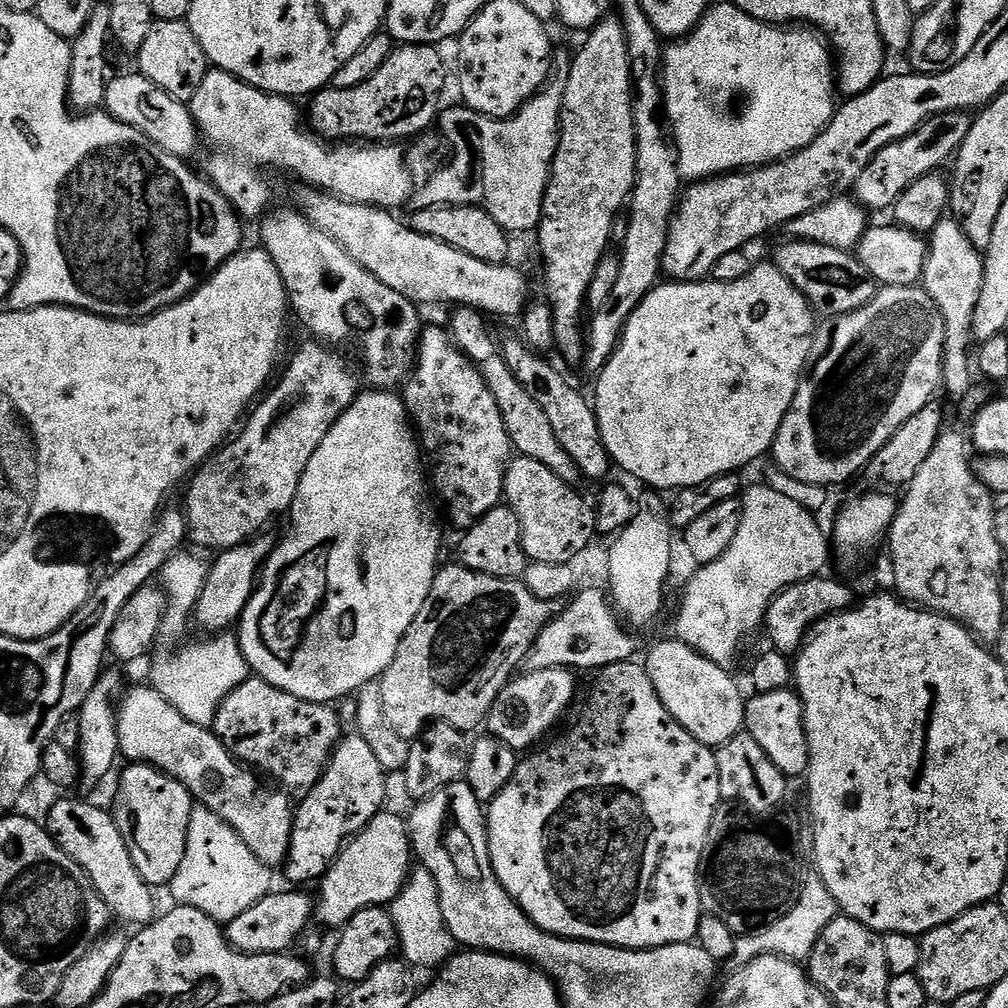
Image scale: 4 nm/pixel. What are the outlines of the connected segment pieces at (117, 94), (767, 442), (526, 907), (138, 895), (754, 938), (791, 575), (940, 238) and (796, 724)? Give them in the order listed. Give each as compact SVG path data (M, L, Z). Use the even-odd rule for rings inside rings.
M113 75L104 95L104 108L108 115L126 126L134 126L134 130L150 138L150 142L154 142L171 156L189 158L196 152L196 143L201 143L202 137L197 129L196 119L192 117L191 107L185 101L166 94L166 90L154 86L154 82L150 82L145 76Z
M757 263L746 274L746 278L738 278L738 282L718 282L705 278L699 282L661 282L652 289L646 298L630 314L624 332L620 335L620 344L609 358L608 365L601 370L596 384L594 407L598 426L602 434L602 442L608 455L612 457L617 469L629 472L636 480L641 480L649 489L663 490L672 488L693 488L699 484L709 484L716 476L726 476L739 473L739 468L752 464L760 455L771 449L774 438L778 434L778 426L782 426L782 418L790 410L794 402L794 394L810 364L814 352L814 329L817 327L817 317L814 315L808 300L791 284L778 269L775 263Z
M629 662L626 664L615 664L614 666L606 666L599 669L595 673L596 681L592 684L592 689L583 696L579 701L578 707L575 709L576 717L572 721L567 721L568 729L561 734L557 740L549 739L543 746L537 747L535 750L529 751L528 756L517 763L514 770L514 778L510 778L510 782L506 782L506 786L500 793L493 798L491 804L486 808L486 823L488 826L488 849L490 850L490 858L494 866L494 874L498 874L498 882L502 882L502 886L510 894L510 898L514 898L514 902L532 921L542 930L546 930L555 936L565 936L567 940L589 940L592 944L610 944L614 948L634 948L643 950L646 948L661 948L667 944L690 944L696 939L696 931L698 930L698 922L702 915L700 906L700 863L704 857L704 847L706 846L706 838L710 830L710 822L714 822L714 814L716 809L721 807L720 787L718 786L718 762L716 761L716 753L713 749L707 748L702 742L698 742L698 738L691 736L682 726L678 726L678 722L674 722L674 718L666 710L666 706L662 706L662 698L658 698L658 690L654 690L654 682L650 682L647 667L643 663Z
M60 800L49 810L46 827L63 852L82 866L94 890L115 919L117 916L135 926L150 924L157 919L156 900L152 897L154 889L144 881L142 874L138 874L130 858L130 850L126 850L126 842L107 807L99 808L84 800Z
M819 874L811 875L803 877L800 897L794 910L790 910L790 914L778 918L778 922L774 922L768 928L760 928L756 932L745 932L737 939L734 954L726 961L729 969L735 970L746 966L759 956L779 956L785 960L807 961L808 955L814 950L814 942L818 942L822 930L826 930L826 926L830 926L830 922L838 914L834 894L826 890L826 882L822 882Z
M760 482L753 488L745 487L740 500L740 521L738 534L734 534L734 542L730 542L730 550L709 564L701 564L696 573L688 580L684 588L684 601L680 604L680 613L676 616L675 639L690 646L702 658L710 658L718 666L726 669L740 656L748 636L761 631L764 615L768 613L770 602L783 588L789 588L812 576L821 575L828 564L830 556L830 540L820 529L815 515L798 506L798 502L778 494L767 482Z
M945 218L938 222L938 226L930 233L927 241L928 257L924 263L922 287L936 303L944 319L948 333L944 343L944 379L943 391L952 396L963 398L974 387L974 356L968 353L968 344L973 343L972 323L974 322L974 306L978 306L978 294L982 290L984 277L984 257L972 245L970 238L962 230L962 226L955 218Z
M791 687L749 695L744 705L743 731L750 733L754 742L766 750L766 758L770 758L770 762L774 762L774 766L778 766L784 776L803 777L807 773L810 746L806 738L804 707L800 695Z

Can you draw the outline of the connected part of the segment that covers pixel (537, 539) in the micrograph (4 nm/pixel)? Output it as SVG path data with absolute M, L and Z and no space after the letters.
M517 455L508 462L508 473L504 476L503 499L507 507L514 510L518 518L518 526L522 530L522 546L531 562L562 562L570 564L574 554L581 553L588 544L593 543L597 535L596 514L591 503L588 504L576 493L571 484L562 482L554 470L542 466L542 462L534 462L534 458Z

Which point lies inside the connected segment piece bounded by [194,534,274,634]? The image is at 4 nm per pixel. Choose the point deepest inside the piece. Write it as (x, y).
(233, 577)

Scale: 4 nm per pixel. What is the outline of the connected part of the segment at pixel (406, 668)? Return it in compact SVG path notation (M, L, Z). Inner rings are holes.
M459 562L445 568L443 565L430 586L426 602L422 602L422 610L418 610L418 618L414 618L410 630L406 630L394 654L394 662L390 662L379 679L386 722L390 722L390 726L409 742L433 722L443 722L462 733L472 734L479 724L481 727L487 721L488 711L494 706L498 694L513 679L515 668L527 661L528 651L534 646L538 634L561 607L561 601L534 598L520 580L503 580L475 572Z

